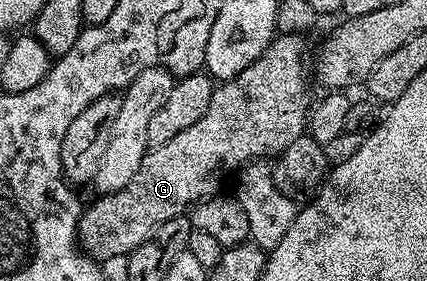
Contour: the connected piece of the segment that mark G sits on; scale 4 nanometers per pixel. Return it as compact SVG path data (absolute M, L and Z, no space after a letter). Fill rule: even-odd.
M280 34L278 37L272 39L271 44L261 53L261 57L257 57L257 61L253 61L237 77L222 80L222 82L212 90L211 96L209 97L209 109L205 109L205 117L199 118L194 125L189 125L189 129L181 129L181 133L177 133L177 137L172 137L169 141L165 141L165 145L157 145L148 150L147 156L144 157L141 161L141 165L137 169L137 173L133 173L133 181L129 181L129 185L125 185L119 191L100 194L98 197L95 197L99 199L93 200L91 204L88 202L83 208L82 217L79 219L77 242L80 248L96 261L104 261L117 254L125 254L128 256L145 241L152 239L156 229L161 225L165 225L165 221L173 221L178 215L187 215L189 209L194 207L200 199L210 199L212 195L220 194L222 187L219 186L223 183L223 174L225 174L226 171L232 171L232 173L238 172L240 168L252 162L256 157L267 157L263 155L278 157L282 155L283 150L288 147L297 136L304 134L309 112L313 106L313 99L307 96L307 71L309 75L309 63L308 60L307 63L303 60L307 55L306 49L303 48L303 42L305 42L305 39L302 35Z

